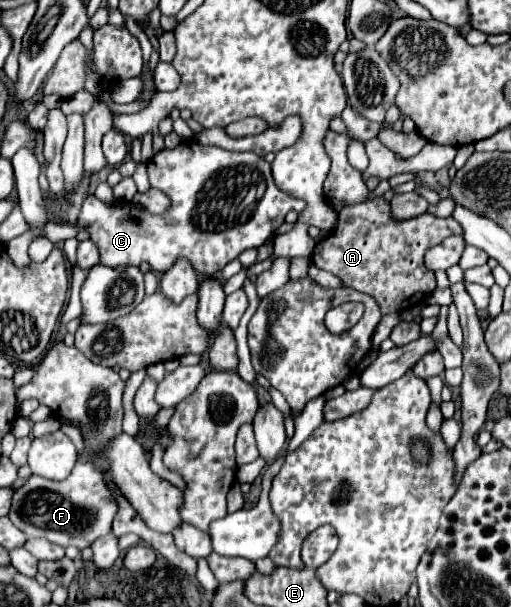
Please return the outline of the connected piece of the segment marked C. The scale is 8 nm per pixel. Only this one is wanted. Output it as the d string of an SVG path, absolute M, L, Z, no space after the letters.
M183 140L177 148L165 148L155 154L147 164L147 174L151 186L163 190L171 198L171 208L161 216L149 214L131 202L115 202L107 206L93 194L83 202L77 224L87 228L91 240L101 252L101 264L105 266L141 266L141 262L147 262L151 270L163 274L179 256L185 256L201 276L213 276L243 250L265 244L265 240L285 222L285 204L289 204L289 198L285 202L285 192L281 194L275 186L269 162L253 152L229 152L219 146L203 146L197 140Z

